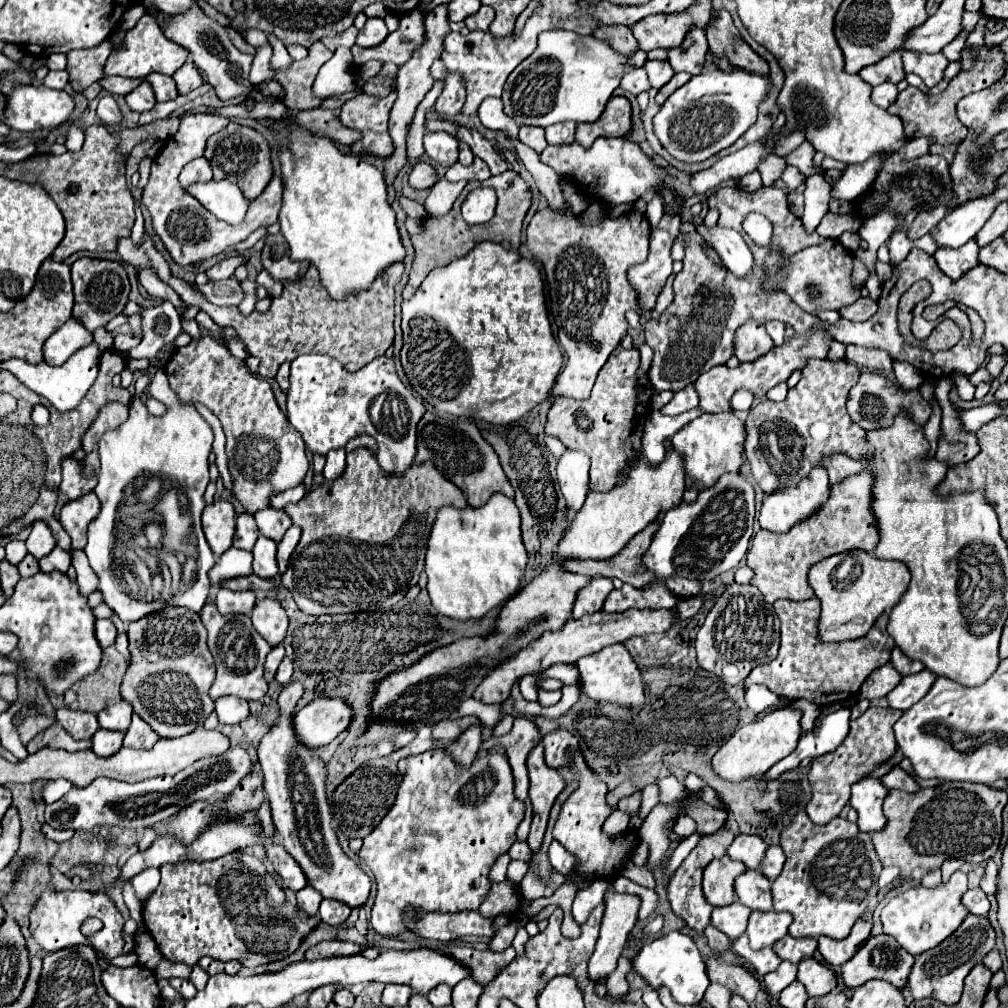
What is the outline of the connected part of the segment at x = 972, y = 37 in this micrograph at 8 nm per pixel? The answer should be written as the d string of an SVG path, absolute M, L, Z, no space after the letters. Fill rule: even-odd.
M980 10L980 16L981 18L974 31L969 34L965 42L965 47L968 49L980 48L984 43L984 27L986 26L990 18L985 16L982 10Z

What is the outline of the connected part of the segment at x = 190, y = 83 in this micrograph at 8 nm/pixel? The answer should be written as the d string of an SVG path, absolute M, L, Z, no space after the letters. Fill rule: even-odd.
M186 62L180 70L174 72L172 78L176 80L180 94L186 94L186 92L190 92L190 90L194 90L202 84L202 76L200 76L198 68L192 62Z

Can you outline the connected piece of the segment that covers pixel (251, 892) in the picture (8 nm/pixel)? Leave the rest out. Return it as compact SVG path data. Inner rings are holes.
M234 852L212 862L164 864L160 872L160 886L142 904L142 914L144 924L158 950L172 962L194 966L202 956L210 956L220 962L238 960L242 966L270 964L294 954L302 940L322 922L318 916L308 916L306 912L288 904L288 900L284 900L284 890L278 886L276 878L258 858L250 854Z

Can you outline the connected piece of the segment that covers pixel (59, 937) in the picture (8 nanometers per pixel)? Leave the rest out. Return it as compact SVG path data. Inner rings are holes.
M44 890L38 896L38 900L30 912L30 932L46 952L56 952L60 948L68 948L68 946L90 945L100 951L105 958L112 960L120 956L122 948L124 948L122 926L124 926L124 918L116 910L116 906L108 900L106 894L90 894L84 890L64 890L64 892ZM88 916L94 916L94 918L102 920L102 924L104 924L104 928L90 938L80 932L80 924Z

